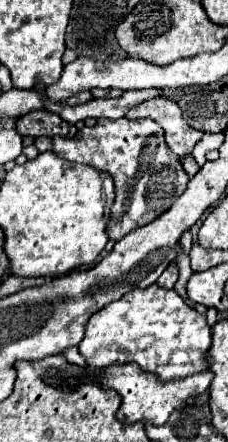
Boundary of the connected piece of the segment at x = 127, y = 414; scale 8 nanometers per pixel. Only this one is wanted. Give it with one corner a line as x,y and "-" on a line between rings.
112,365
112,367
104,369
104,373
106,373
106,377
100,383
102,383
102,387
116,389
118,395
122,397
122,407
118,411
118,419
122,419
126,423
152,421
154,425
164,425
168,419
168,409
182,409
184,403
188,401
188,397
196,395
198,391
206,391
212,381
212,373
206,371
206,373
192,375
188,379
160,383
156,379
156,375
142,373
142,369
138,365

